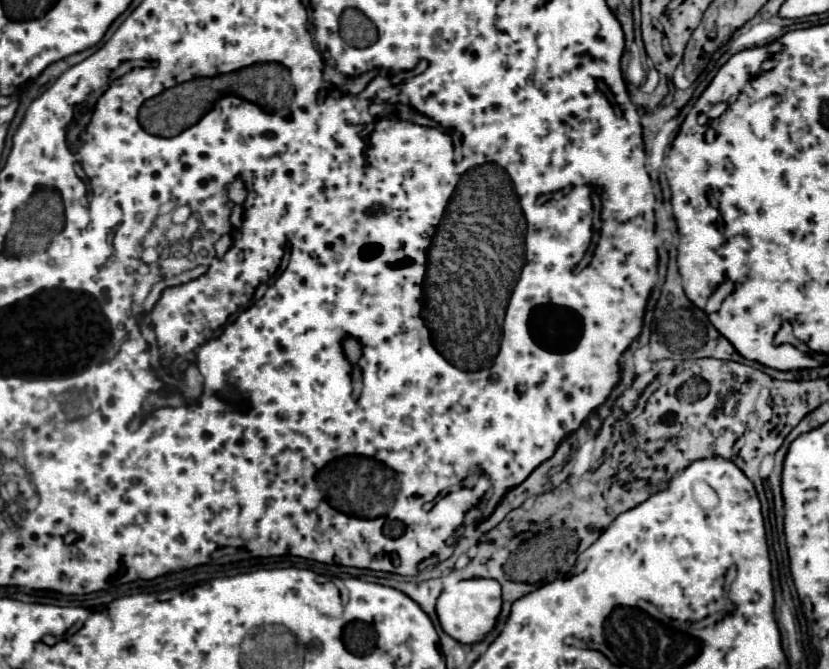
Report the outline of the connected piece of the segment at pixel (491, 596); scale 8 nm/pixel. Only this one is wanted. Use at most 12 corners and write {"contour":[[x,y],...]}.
{"contour":[[467,579],[437,599],[459,643],[479,643],[501,613],[495,579]]}

